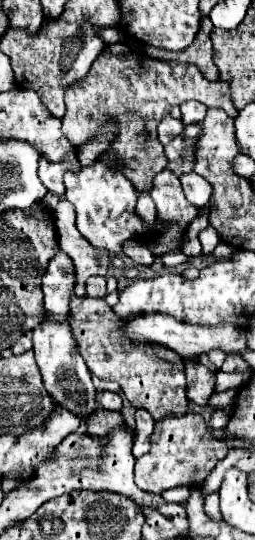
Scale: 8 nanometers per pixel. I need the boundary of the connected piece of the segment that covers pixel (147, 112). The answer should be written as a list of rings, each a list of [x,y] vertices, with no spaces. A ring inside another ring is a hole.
[[[116,42],[102,50],[86,78],[70,84],[70,88],[66,90],[62,134],[74,146],[82,146],[110,118],[116,118],[120,136],[108,146],[104,154],[100,154],[100,158],[104,162],[108,162],[110,158],[120,158],[126,164],[126,176],[134,182],[138,194],[142,194],[152,188],[152,178],[168,164],[164,146],[156,136],[156,126],[168,114],[168,108],[178,106],[186,100],[196,100],[206,108],[222,108],[228,116],[238,116],[238,110],[232,104],[230,86],[226,82],[206,80],[194,64],[154,60],[128,44]]]

